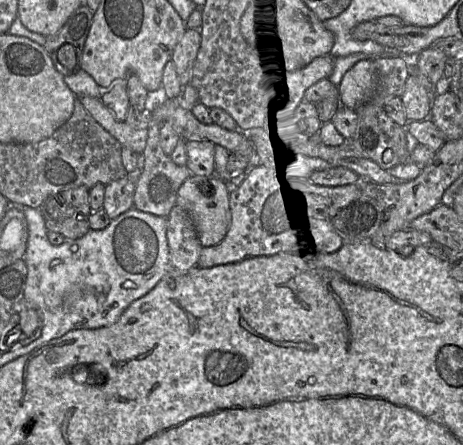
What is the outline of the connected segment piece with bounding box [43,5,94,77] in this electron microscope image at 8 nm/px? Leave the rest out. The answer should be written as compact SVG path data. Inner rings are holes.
M82 5L72 13L56 34L46 37L43 48L50 56L57 72L64 77L74 75L81 70L84 45L93 17L94 13L87 6ZM63 45L72 45L76 51L77 63L73 69L67 69L57 62L56 51Z

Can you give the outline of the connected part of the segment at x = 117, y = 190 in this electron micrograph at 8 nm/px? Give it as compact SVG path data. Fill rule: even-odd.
M127 175L105 186L104 211L115 220L134 206L135 178Z

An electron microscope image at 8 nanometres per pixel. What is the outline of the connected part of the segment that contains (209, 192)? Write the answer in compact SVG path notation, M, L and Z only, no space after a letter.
M192 175L179 188L176 206L192 219L203 247L216 246L224 240L231 223L229 195L228 182L217 176L206 178Z

